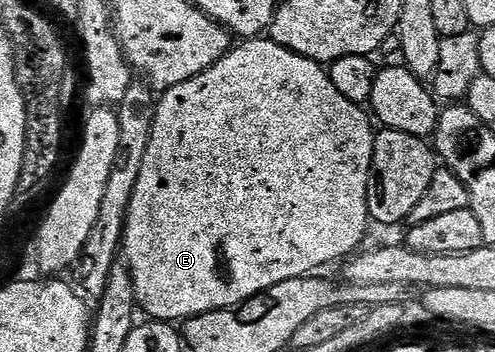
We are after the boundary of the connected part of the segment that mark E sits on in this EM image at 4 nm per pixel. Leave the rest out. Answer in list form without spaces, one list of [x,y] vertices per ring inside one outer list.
[[[245,39],[237,44],[214,65],[207,67],[207,71],[187,79],[187,83],[179,83],[164,90],[157,103],[147,155],[143,155],[139,183],[135,183],[135,191],[125,216],[125,236],[121,238],[123,264],[133,281],[137,305],[140,312],[142,309],[154,321],[184,323],[190,317],[198,317],[207,311],[242,305],[255,294],[275,287],[275,283],[316,274],[324,270],[321,269],[324,265],[337,260],[340,262],[357,253],[362,248],[361,240],[365,232],[371,226],[367,187],[375,128],[370,114],[335,88],[322,62],[307,59],[271,39]]]

